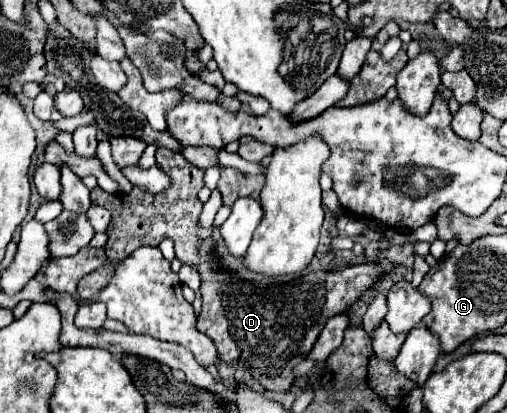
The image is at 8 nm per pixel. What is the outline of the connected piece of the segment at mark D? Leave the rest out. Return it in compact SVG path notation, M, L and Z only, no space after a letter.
M158 147L156 151L156 163L160 167L164 167L164 171L172 177L172 185L168 191L152 195L152 193L144 193L140 189L132 189L132 193L122 195L122 199L118 195L110 195L106 191L102 191L100 187L92 189L92 203L94 205L102 205L112 213L112 221L110 227L106 229L108 233L108 243L104 247L104 253L108 257L108 267L100 267L94 273L86 275L80 283L78 283L78 297L82 301L98 295L114 277L114 269L116 265L126 259L130 253L134 253L138 247L144 245L160 245L162 239L172 239L174 241L174 249L176 249L176 257L184 263L184 265L192 265L198 269L198 273L202 275L202 287L200 287L200 295L202 295L202 311L198 315L198 331L202 331L204 335L208 335L210 339L214 339L220 359L224 363L248 369L250 375L264 385L264 389L268 391L288 391L292 389L294 377L292 377L292 367L298 365L306 353L312 349L318 333L322 331L322 327L326 325L326 321L342 311L346 311L346 307L350 307L356 299L358 293L366 291L368 287L372 287L372 283L382 275L388 273L392 269L392 263L382 259L380 263L360 263L342 271L314 271L308 275L302 275L294 281L290 281L290 289L280 289L280 287L268 287L266 291L256 289L252 283L244 281L238 277L238 273L228 271L218 255L214 255L214 247L216 241L212 237L208 239L200 239L200 213L202 213L202 201L198 199L198 191L204 187L202 183L202 175L204 171L198 167L192 167L186 163L186 159L178 153L178 151L170 151L164 147Z

